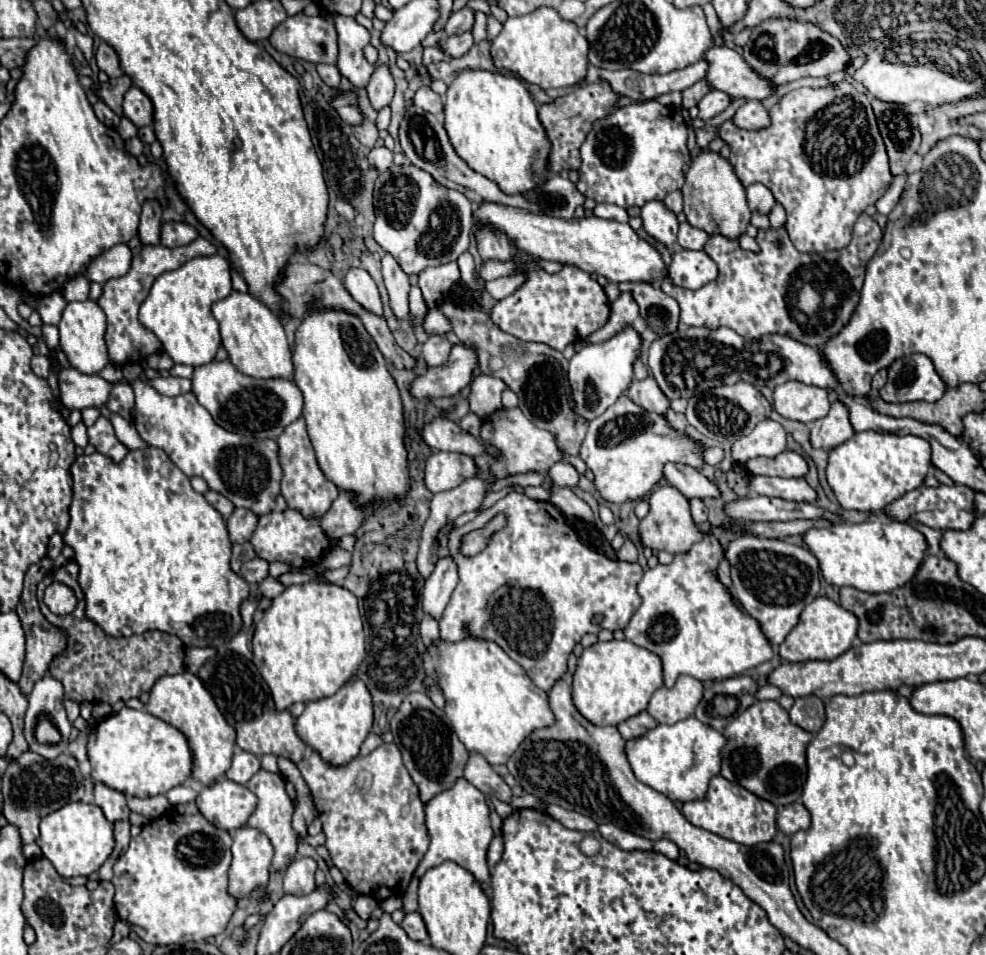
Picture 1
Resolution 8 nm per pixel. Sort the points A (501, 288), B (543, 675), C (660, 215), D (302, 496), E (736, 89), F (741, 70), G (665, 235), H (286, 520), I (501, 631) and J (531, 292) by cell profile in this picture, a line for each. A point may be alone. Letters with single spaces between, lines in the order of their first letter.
A
B I
C G
D
E F
H
J

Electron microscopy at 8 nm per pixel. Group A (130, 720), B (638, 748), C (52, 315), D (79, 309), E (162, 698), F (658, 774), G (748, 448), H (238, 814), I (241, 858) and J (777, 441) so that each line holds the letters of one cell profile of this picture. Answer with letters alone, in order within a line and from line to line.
A
B F
C
D
E
G J
H
I

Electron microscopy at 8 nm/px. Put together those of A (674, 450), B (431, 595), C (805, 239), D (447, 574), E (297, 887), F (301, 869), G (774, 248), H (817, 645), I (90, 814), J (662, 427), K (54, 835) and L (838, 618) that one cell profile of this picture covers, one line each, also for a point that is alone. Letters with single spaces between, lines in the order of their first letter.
A J
B D
C
E F
G
H L
I K

